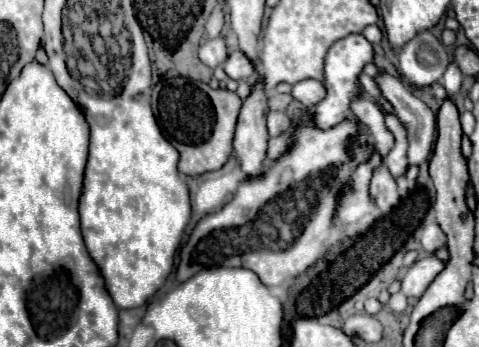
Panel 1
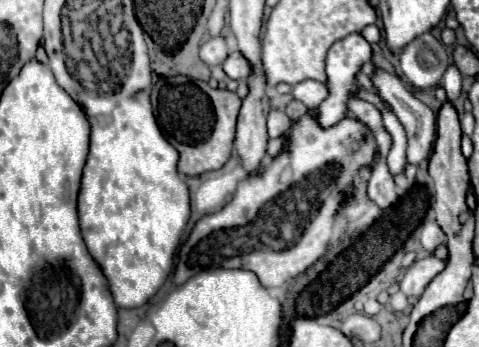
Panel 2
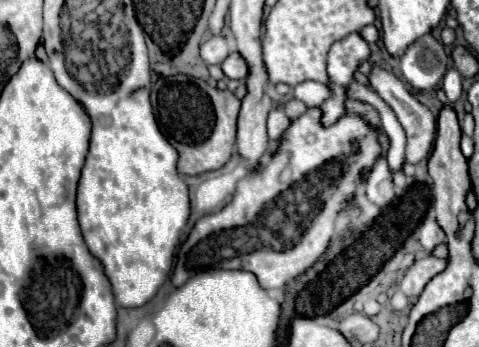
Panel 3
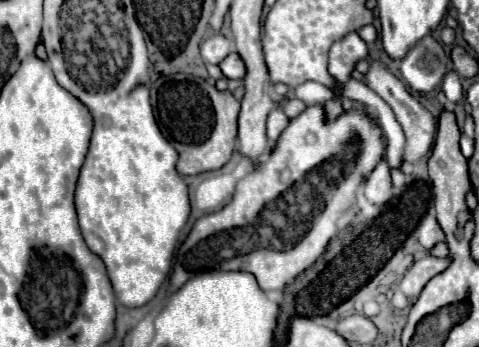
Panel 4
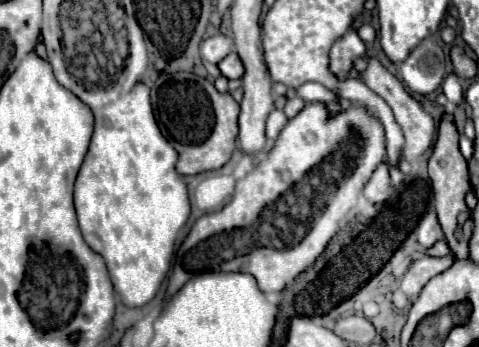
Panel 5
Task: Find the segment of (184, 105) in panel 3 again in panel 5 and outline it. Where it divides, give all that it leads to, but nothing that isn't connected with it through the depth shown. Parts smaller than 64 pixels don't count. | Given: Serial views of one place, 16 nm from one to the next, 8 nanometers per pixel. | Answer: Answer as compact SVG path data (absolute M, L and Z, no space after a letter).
M176 72L170 76L160 76L152 88L152 108L156 122L164 138L180 154L176 164L178 174L200 174L206 170L222 168L234 148L236 148L236 128L240 104L232 98L230 92L218 92L206 78Z

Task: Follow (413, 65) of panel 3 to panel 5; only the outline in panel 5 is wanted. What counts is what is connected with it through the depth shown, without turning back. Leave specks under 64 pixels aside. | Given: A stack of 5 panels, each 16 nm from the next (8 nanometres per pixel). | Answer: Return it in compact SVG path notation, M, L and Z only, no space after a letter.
M424 38L400 64L400 78L408 92L426 96L440 88L446 76L446 54L432 38Z

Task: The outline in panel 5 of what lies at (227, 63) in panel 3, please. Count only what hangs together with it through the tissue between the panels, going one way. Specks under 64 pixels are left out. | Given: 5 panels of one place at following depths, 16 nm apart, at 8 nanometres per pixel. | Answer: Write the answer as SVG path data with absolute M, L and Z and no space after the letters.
M236 52L228 54L228 56L218 64L218 68L222 70L222 74L224 74L226 78L242 78L242 76L244 76L244 64L242 64L242 60L240 60L240 56L238 56Z

